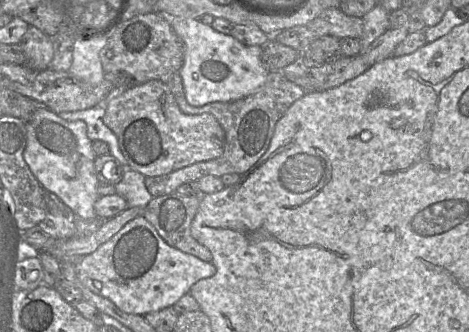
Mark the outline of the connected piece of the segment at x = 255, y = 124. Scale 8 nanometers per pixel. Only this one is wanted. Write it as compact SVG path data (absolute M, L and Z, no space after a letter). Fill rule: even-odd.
M179 72L173 73L163 81L171 90L180 110L189 115L208 113L216 118L225 132L223 154L212 160L197 162L171 173L145 177L144 183L152 197L170 194L187 182L198 181L203 176L221 177L229 173L244 174L251 169L267 151L277 121L288 108L305 94L299 85L287 80L280 72L269 72L266 82L250 95L228 102L212 102L200 107L190 105L184 94L183 83Z

